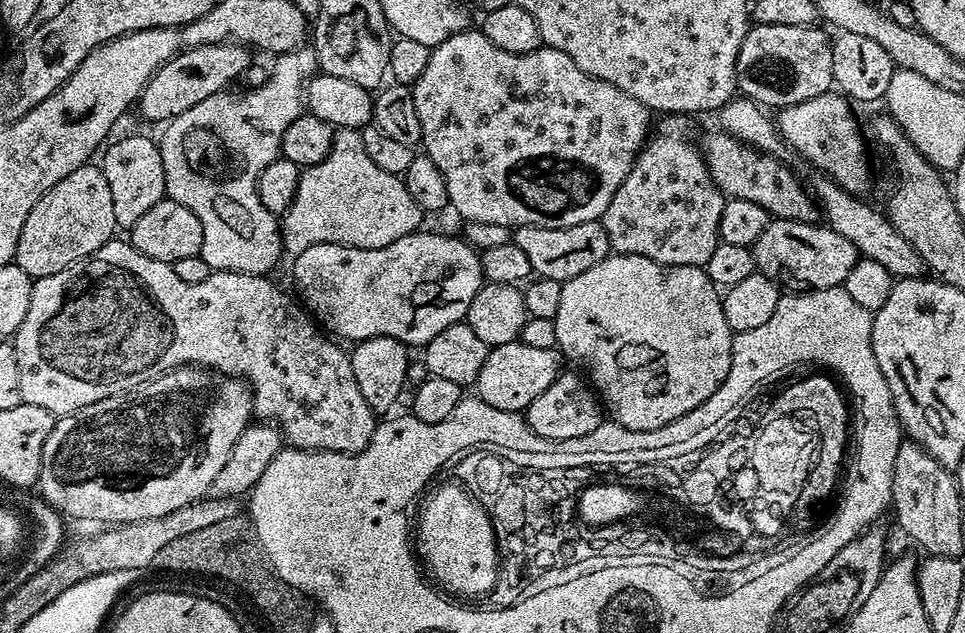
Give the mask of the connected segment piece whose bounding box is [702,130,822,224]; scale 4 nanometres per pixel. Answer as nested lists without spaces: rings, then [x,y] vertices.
[[[715,130],[705,138],[704,144],[702,140],[702,148],[704,159],[708,161],[708,169],[710,170],[710,178],[716,184],[717,190],[727,199],[745,202],[756,202],[758,206],[762,206],[762,210],[768,212],[769,217],[778,220],[797,220],[803,224],[814,224],[821,219],[822,212],[818,207],[817,201],[810,195],[809,189],[800,185],[800,180],[783,164],[782,161],[776,160],[775,155],[762,152],[752,148],[749,144],[736,140],[729,132],[723,130]]]

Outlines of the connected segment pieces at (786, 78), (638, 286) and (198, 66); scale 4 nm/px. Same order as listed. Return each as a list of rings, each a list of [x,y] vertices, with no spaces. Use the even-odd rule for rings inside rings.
[[[756,24],[749,27],[746,38],[742,42],[742,50],[738,50],[736,63],[736,87],[747,99],[768,110],[779,110],[786,106],[794,106],[798,102],[806,102],[810,98],[818,98],[818,94],[829,91],[833,87],[832,40],[820,29],[820,26],[766,26]]]
[[[610,254],[598,266],[590,266],[590,270],[578,274],[578,278],[563,281],[562,302],[558,305],[556,315],[556,348],[562,353],[565,361],[573,360],[586,373],[586,379],[592,385],[601,405],[606,409],[615,423],[626,426],[630,430],[658,430],[658,426],[666,426],[682,414],[688,414],[702,404],[724,381],[730,372],[732,357],[733,330],[726,322],[724,301],[716,285],[710,282],[703,268],[694,266],[666,266],[641,256],[621,256]]]
[[[203,44],[197,48],[185,47],[170,62],[163,64],[148,80],[138,101],[138,109],[148,120],[167,122],[178,114],[186,114],[190,106],[198,106],[206,98],[225,91],[231,80],[236,80],[248,68],[249,49],[245,45]]]

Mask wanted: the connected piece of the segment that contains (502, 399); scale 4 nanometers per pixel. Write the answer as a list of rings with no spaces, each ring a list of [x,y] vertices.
[[[518,339],[488,349],[486,362],[482,362],[482,368],[476,375],[474,392],[482,402],[486,402],[486,406],[494,406],[494,410],[519,414],[546,390],[546,386],[550,386],[550,382],[554,382],[554,378],[560,376],[561,371],[562,356],[556,348],[541,350],[526,346]]]

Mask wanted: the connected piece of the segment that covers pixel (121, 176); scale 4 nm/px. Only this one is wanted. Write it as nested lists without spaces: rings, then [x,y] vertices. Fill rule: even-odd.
[[[124,136],[115,140],[103,149],[102,167],[110,185],[110,199],[114,202],[116,227],[131,230],[138,218],[143,218],[151,208],[158,206],[160,200],[165,199],[166,170],[162,166],[160,145],[153,137],[151,140],[148,136]]]

